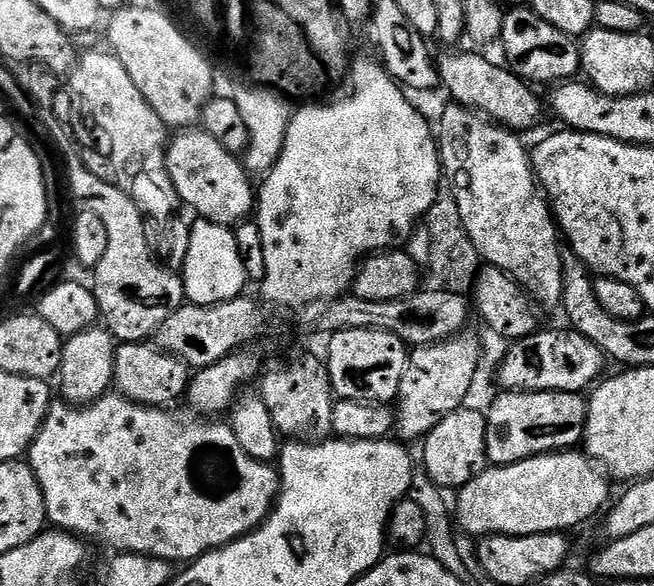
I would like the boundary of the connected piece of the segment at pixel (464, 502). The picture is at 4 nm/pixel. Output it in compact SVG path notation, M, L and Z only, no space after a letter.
M580 450L545 452L543 456L531 456L517 464L485 467L483 472L459 489L460 496L454 500L454 520L462 533L469 532L475 538L485 536L533 536L547 532L567 533L596 516L609 503L609 477L598 467L591 456Z

